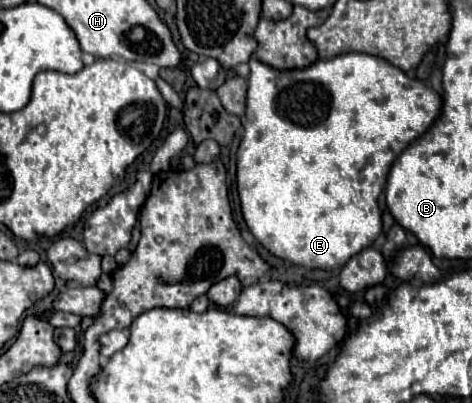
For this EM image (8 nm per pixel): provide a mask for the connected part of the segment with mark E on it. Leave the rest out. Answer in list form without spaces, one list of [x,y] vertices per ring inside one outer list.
[[[347,52],[333,58],[321,58],[311,66],[305,66],[303,70],[275,70],[273,66],[267,66],[259,62],[257,58],[249,60],[251,74],[249,74],[249,90],[247,90],[247,124],[241,138],[241,146],[237,150],[237,192],[241,198],[241,210],[243,218],[251,230],[251,234],[275,256],[289,260],[299,266],[307,268],[339,268],[345,266],[351,256],[361,252],[363,248],[371,246],[377,236],[381,234],[381,210],[379,210],[379,194],[385,186],[387,172],[393,164],[393,160],[421,134],[425,134],[439,116],[439,110],[443,106],[441,96],[427,86],[425,82],[417,78],[409,78],[403,70],[389,64],[387,60],[371,54],[361,52]]]

